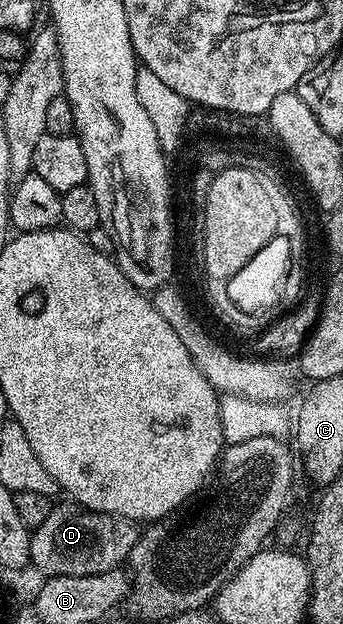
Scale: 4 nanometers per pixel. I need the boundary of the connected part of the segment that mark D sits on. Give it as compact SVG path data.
M69 506L70 508L55 507L40 522L40 526L30 533L30 564L38 567L46 576L87 576L88 574L104 574L104 570L119 567L129 557L136 546L140 528L133 520L122 516L113 516L107 512L92 512L89 508Z

